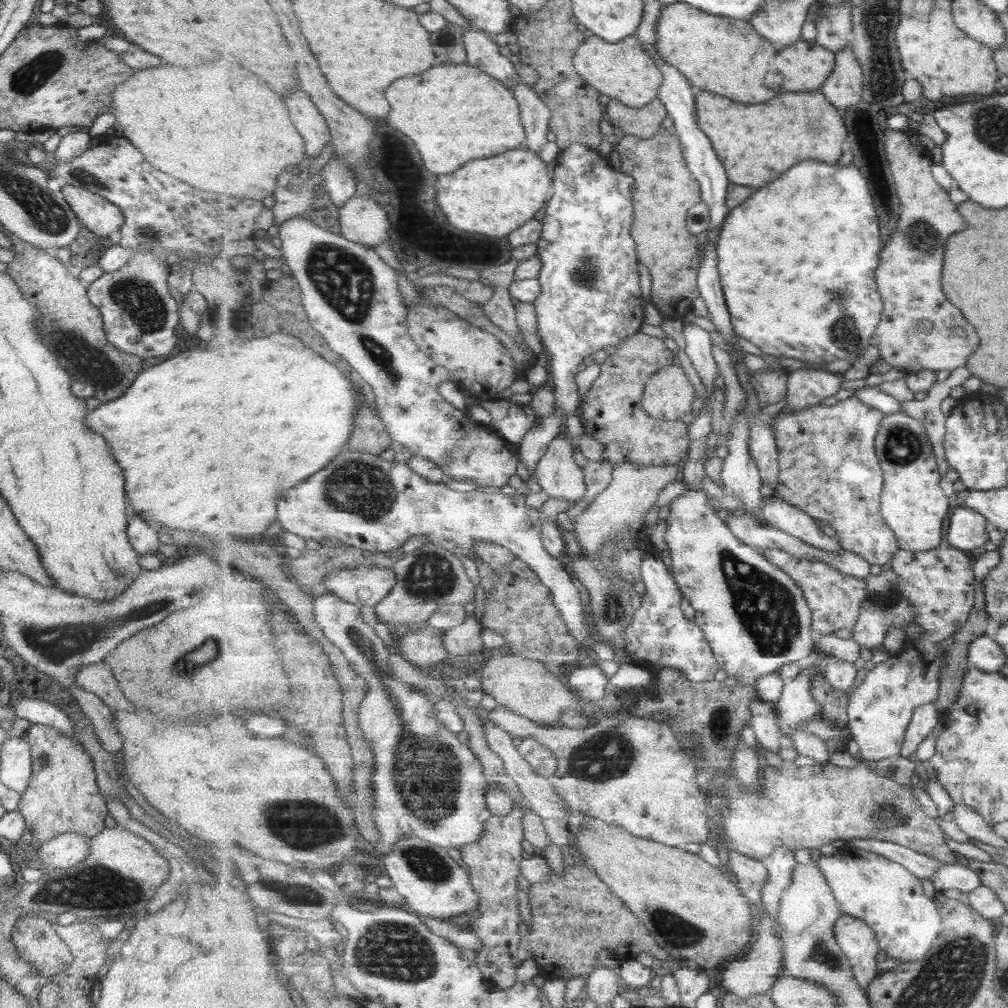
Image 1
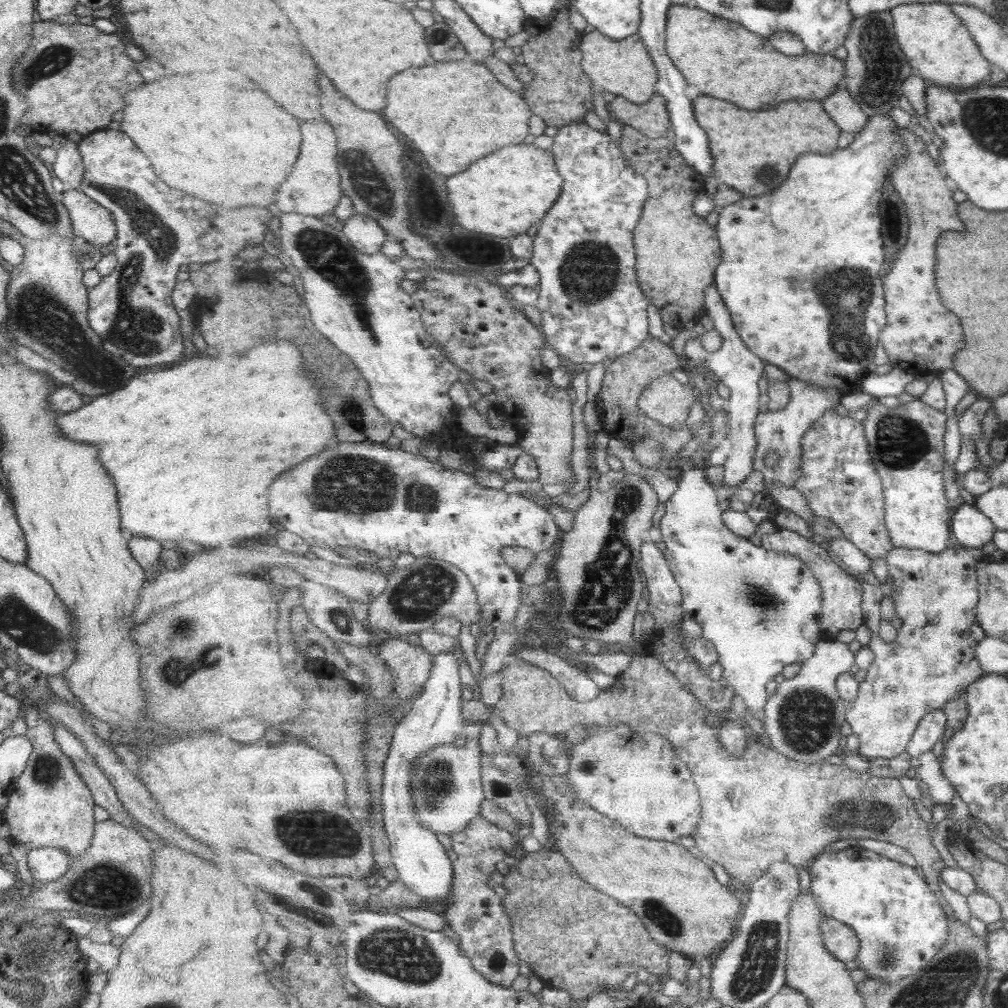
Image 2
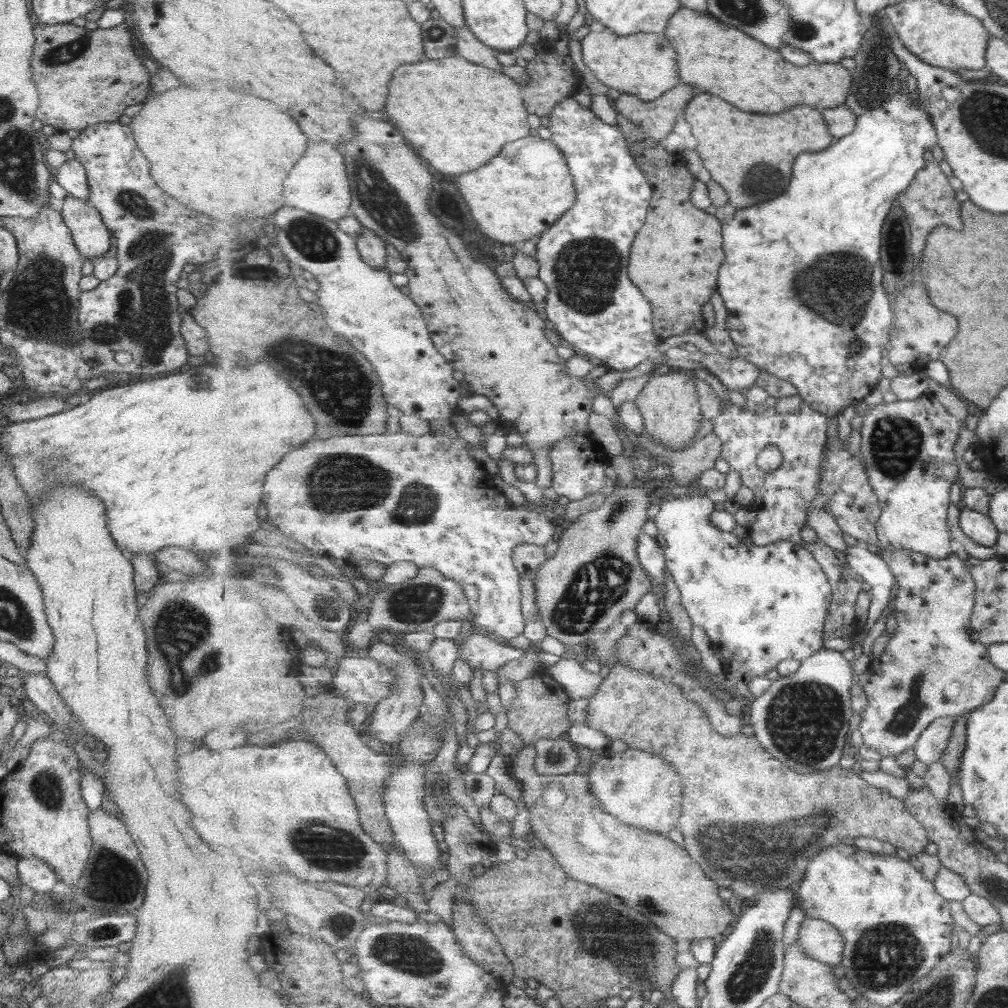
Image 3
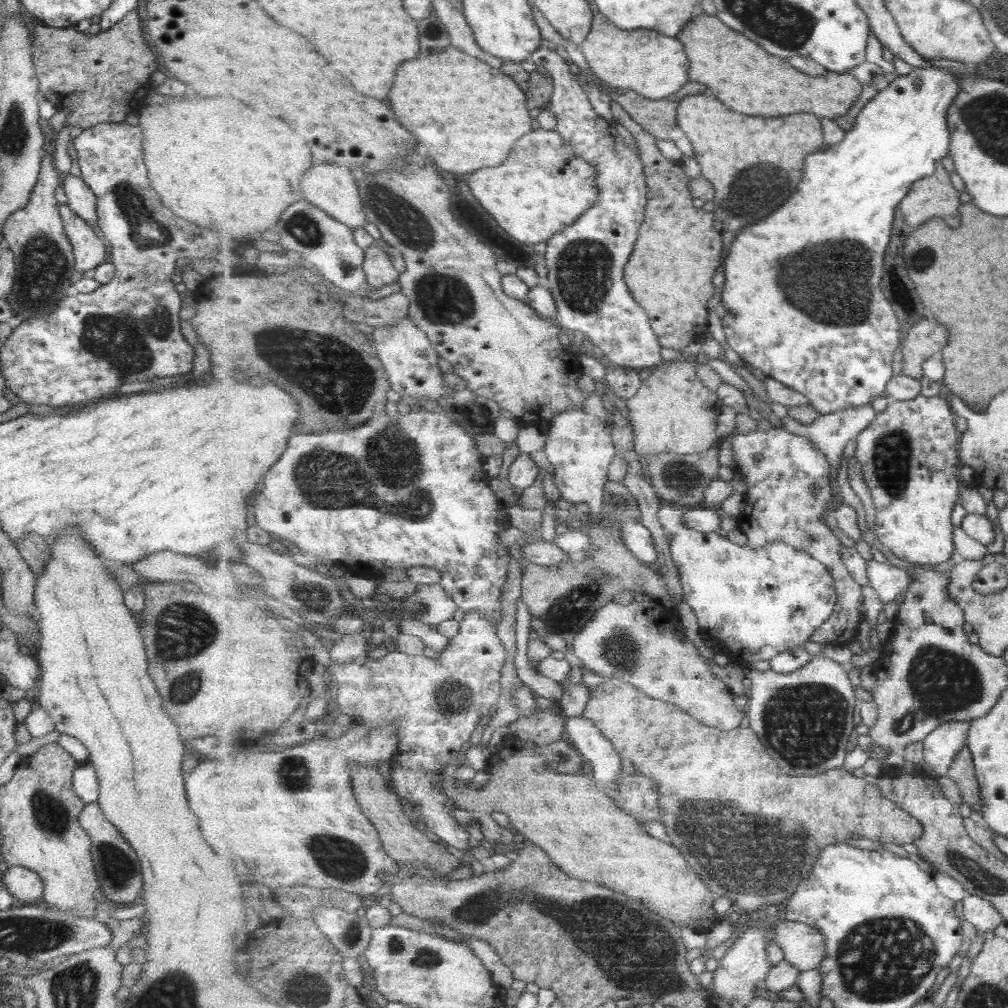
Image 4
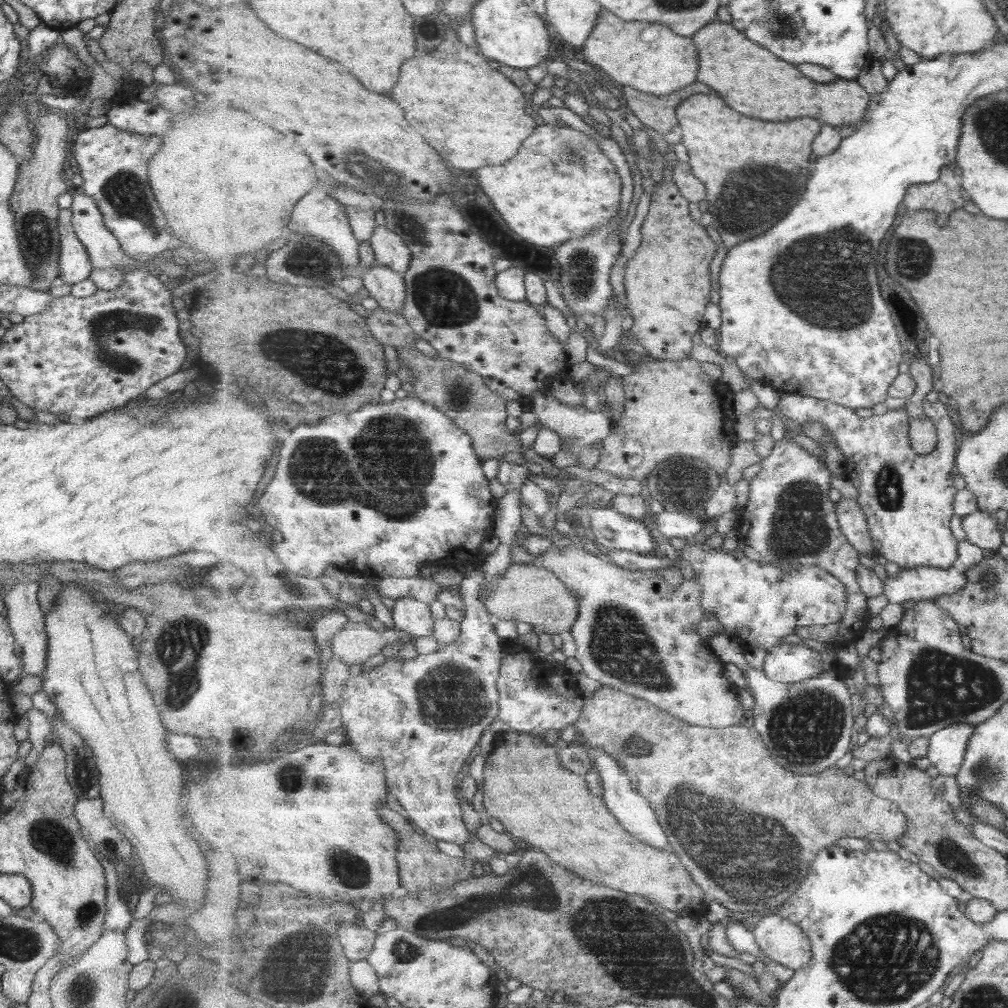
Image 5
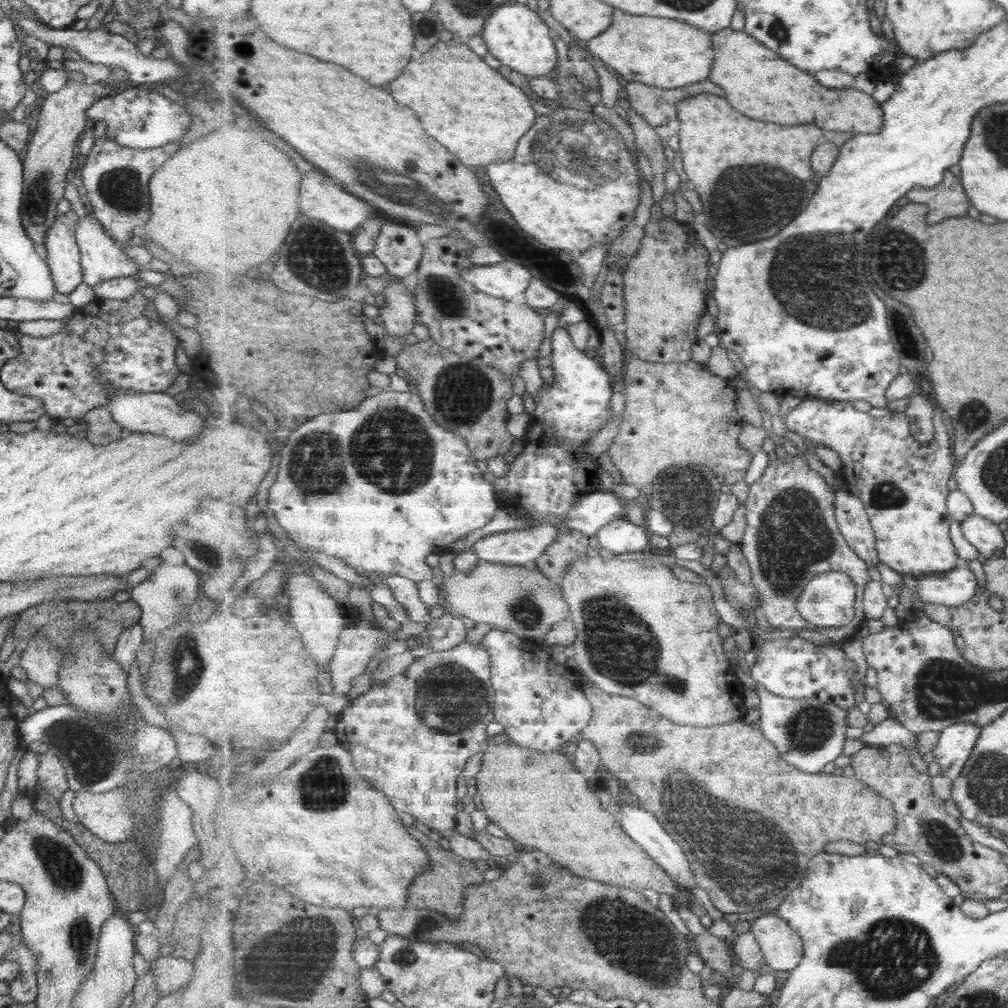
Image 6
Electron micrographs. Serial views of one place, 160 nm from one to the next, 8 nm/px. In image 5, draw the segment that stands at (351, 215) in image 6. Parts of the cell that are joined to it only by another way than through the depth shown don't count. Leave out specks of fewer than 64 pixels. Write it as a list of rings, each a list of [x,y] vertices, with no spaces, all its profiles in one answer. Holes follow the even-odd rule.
[[[318,187],[309,192],[309,194],[306,194],[296,204],[291,215],[290,224],[287,225],[287,228],[295,233],[317,237],[325,244],[328,244],[338,254],[345,270],[349,270],[345,271],[345,274],[349,274],[349,272],[351,272],[349,268],[357,268],[359,264],[362,266],[362,259],[360,256],[361,242],[359,242],[358,237],[354,235],[347,216],[348,212],[346,211],[346,206],[340,203],[336,198],[333,198],[327,190]]]

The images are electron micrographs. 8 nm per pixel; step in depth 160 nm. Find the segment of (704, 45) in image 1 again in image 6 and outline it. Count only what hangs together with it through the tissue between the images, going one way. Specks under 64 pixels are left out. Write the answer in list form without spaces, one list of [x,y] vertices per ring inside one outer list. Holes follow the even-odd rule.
[[[730,27],[712,35],[715,49],[711,82],[727,90],[727,100],[739,108],[739,112],[783,126],[815,124],[825,132],[854,132],[857,134],[879,134],[884,127],[881,103],[872,95],[855,87],[837,89],[819,84],[814,76],[799,70],[797,66],[783,60],[777,52],[765,48],[745,31]]]

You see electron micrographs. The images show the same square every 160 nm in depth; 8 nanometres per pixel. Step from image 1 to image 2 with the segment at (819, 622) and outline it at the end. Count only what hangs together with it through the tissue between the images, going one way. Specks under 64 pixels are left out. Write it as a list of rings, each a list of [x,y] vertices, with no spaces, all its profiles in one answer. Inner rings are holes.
[[[769,516],[769,522],[760,538],[762,548],[775,552],[789,552],[805,562],[809,572],[815,574],[823,589],[823,638],[835,639],[841,630],[857,630],[859,626],[864,625],[865,618],[861,613],[863,612],[863,608],[861,608],[861,602],[863,602],[861,580],[843,567],[827,545],[818,543],[817,540],[804,538],[801,534],[789,531],[785,527],[773,526],[771,518]]]

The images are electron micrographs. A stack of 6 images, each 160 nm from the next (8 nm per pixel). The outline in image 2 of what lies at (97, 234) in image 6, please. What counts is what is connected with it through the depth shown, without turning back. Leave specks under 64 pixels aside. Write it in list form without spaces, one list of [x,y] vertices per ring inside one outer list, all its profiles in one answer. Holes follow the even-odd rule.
[[[65,138],[65,143],[55,151],[55,161],[48,166],[52,176],[62,182],[64,189],[77,189],[84,173],[84,166],[76,143]]]

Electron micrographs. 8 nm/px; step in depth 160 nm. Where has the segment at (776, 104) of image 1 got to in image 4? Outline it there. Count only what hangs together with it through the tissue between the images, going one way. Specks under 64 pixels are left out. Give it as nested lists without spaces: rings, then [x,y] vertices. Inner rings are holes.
[[[707,93],[689,95],[682,100],[678,108],[678,126],[689,138],[694,150],[694,157],[702,168],[702,175],[713,183],[716,190],[714,215],[722,223],[723,252],[721,262],[717,266],[717,272],[713,276],[715,291],[722,294],[726,274],[724,260],[728,258],[730,245],[735,242],[736,236],[742,228],[748,228],[749,224],[755,224],[775,212],[781,204],[785,204],[797,190],[797,184],[803,180],[803,168],[807,154],[819,151],[826,147],[824,130],[821,128],[821,117],[815,113],[799,112],[783,116],[781,118],[757,118],[757,116],[745,116],[729,106],[725,106],[721,100],[705,96]]]

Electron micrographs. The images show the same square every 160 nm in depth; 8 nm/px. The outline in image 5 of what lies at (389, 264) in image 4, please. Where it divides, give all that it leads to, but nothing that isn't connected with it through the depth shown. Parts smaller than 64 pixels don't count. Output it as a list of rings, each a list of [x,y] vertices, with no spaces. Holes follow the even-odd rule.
[[[374,264],[362,276],[364,288],[369,296],[393,312],[404,312],[407,287],[404,277],[388,266]]]

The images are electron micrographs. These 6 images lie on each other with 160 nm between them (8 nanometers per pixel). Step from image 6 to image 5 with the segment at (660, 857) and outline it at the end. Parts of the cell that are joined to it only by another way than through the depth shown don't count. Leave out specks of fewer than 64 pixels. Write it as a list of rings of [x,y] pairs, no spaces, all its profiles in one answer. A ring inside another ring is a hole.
[[[585,742],[584,744],[591,752],[594,766],[601,773],[602,779],[604,780],[604,800],[607,800],[607,806],[611,808],[611,812],[615,812],[615,816],[619,816],[619,822],[633,836],[637,836],[645,844],[651,844],[655,848],[671,848],[667,833],[661,830],[661,823],[657,820],[658,816],[653,812],[653,807],[649,804],[648,800],[643,798],[640,792],[637,792],[637,789],[633,789],[631,780],[629,780],[630,776],[625,772],[625,768],[608,752],[599,750],[598,748],[590,748]]]

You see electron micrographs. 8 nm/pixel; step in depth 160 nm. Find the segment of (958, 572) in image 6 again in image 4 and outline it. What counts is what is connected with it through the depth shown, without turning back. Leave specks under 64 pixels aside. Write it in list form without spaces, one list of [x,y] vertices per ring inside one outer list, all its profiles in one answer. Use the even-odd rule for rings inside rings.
[[[867,561],[867,572],[868,585],[875,590],[884,605],[900,602],[914,581],[914,576],[908,570],[897,568],[889,562]]]

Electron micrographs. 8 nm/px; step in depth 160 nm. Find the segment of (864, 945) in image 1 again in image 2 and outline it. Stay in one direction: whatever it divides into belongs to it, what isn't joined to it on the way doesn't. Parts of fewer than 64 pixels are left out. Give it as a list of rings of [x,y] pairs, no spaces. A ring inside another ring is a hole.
[[[827,917],[822,924],[823,939],[827,942],[827,949],[835,957],[849,964],[859,958],[859,951],[863,949],[859,934],[846,923]]]

